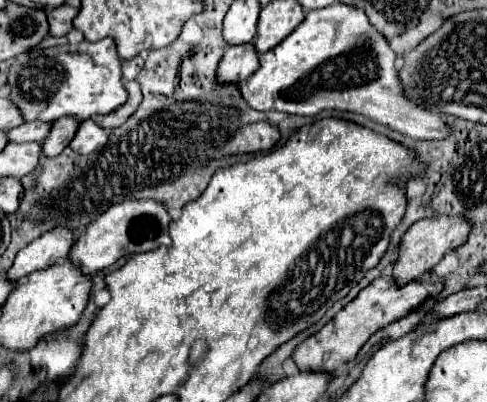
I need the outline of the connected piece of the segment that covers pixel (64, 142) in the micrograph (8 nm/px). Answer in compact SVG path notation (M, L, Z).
M66 117L66 119L54 121L50 135L48 135L46 141L42 143L44 155L56 157L64 147L70 145L70 141L72 141L76 129L78 129L78 121L76 121L74 117Z

